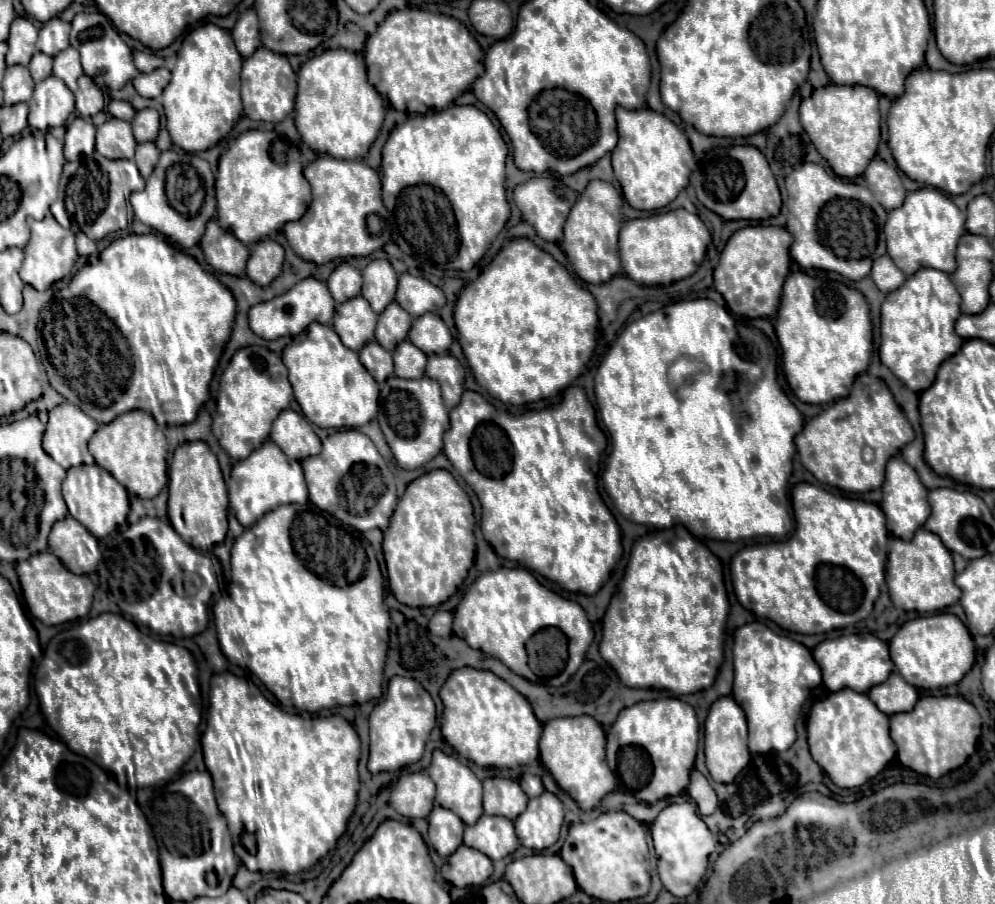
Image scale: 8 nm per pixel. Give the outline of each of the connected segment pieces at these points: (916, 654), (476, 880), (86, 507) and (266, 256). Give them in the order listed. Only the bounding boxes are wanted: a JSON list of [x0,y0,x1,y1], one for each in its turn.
[[890,612,974,690],[440,846,492,886],[62,464,130,538],[246,238,284,286]]

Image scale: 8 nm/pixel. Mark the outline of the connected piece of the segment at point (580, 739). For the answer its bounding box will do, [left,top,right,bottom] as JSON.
[540,716,616,810]

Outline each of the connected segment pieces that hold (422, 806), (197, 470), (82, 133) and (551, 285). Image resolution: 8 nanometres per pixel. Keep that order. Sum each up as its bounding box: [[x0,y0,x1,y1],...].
[[390,772,434,818],[167,442,228,550],[64,118,96,162],[454,238,598,412]]

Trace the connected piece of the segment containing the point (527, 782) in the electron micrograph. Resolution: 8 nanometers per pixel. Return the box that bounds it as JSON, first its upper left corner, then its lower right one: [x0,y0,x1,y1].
[518,774,544,798]

